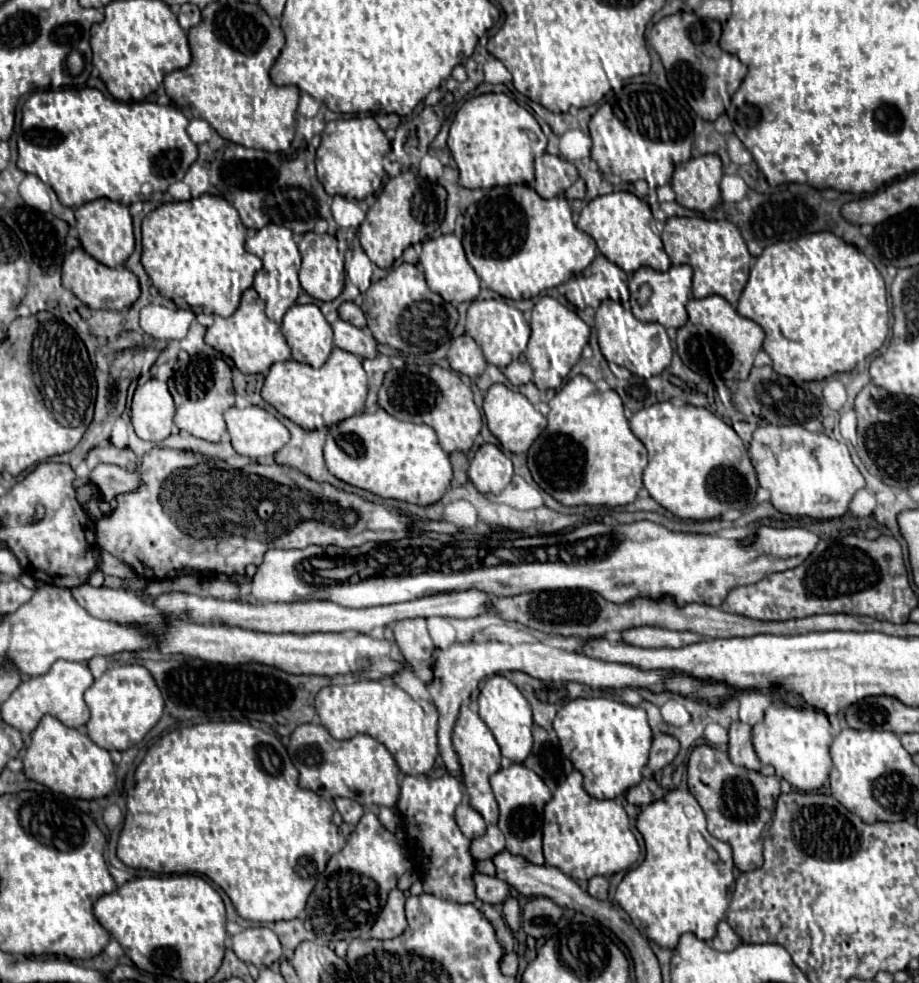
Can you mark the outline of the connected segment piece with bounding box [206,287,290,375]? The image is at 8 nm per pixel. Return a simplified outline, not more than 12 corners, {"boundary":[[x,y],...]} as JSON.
{"boundary":[[252,287],[206,343],[242,373],[290,359],[280,325]]}

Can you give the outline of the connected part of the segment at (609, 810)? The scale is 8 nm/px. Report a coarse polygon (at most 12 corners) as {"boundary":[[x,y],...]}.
{"boundary":[[572,771],[544,807],[546,865],[588,881],[640,857],[628,815]]}

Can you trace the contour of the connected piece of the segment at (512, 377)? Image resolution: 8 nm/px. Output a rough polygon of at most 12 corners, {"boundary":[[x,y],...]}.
{"boundary":[[524,355],[514,359],[504,375],[518,387],[532,381],[532,367]]}

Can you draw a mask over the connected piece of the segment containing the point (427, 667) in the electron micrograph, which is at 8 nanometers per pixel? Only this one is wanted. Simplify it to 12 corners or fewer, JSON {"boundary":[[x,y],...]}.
{"boundary":[[424,619],[394,625],[408,669],[432,683],[436,649]]}

